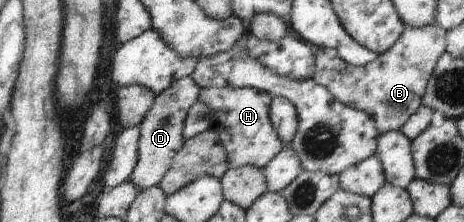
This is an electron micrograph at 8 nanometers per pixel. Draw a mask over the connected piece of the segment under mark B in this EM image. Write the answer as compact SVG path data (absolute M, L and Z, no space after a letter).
M438 23L424 28L405 27L396 44L386 52L379 54L374 62L370 62L366 66L357 67L346 62L338 58L338 55L330 48L315 49L316 72L312 79L320 86L325 86L338 102L369 114L370 118L373 118L379 134L382 135L388 131L399 131L408 122L410 116L420 108L428 79L432 76L438 59L445 51L445 30Z

